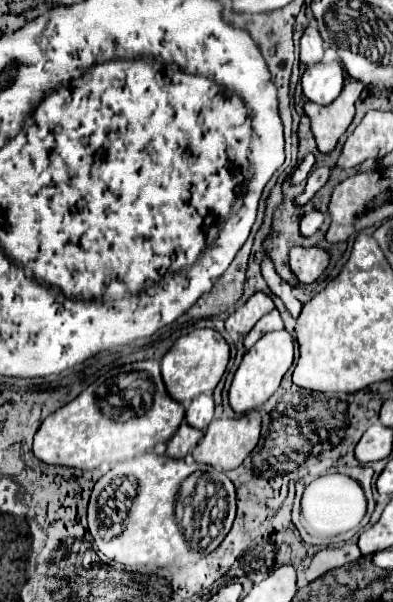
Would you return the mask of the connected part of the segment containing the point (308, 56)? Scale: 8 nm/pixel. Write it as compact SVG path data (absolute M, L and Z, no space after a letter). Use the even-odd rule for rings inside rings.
M309 25L301 35L301 63L313 65L323 59L323 39L317 25Z

